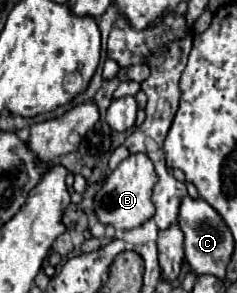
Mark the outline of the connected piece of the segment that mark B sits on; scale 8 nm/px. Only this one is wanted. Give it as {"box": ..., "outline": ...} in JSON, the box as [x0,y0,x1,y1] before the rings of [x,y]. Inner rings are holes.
{"box":[95,153,157,231],"outline":[[[145,153],[129,155],[125,161],[117,165],[115,171],[105,179],[103,187],[95,195],[95,215],[103,225],[113,225],[119,231],[135,229],[143,225],[147,219],[153,217],[155,207],[151,203],[151,191],[157,183],[157,175],[153,169],[153,163]]]}

